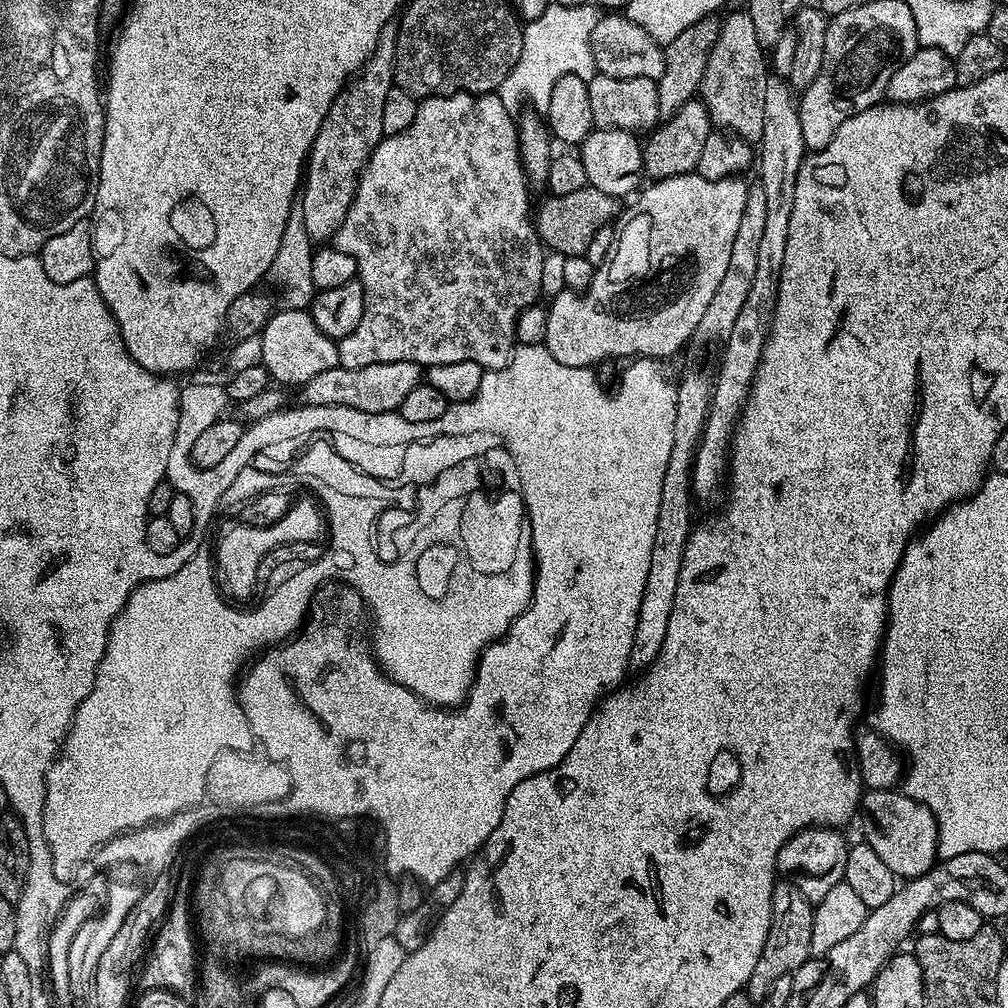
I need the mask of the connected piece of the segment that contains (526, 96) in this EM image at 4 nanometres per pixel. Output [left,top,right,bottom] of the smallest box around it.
[498,2,601,113]

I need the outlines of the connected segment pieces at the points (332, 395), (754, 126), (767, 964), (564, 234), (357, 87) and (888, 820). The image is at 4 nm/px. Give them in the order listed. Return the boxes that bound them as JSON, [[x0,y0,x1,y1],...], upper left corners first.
[[299,362,421,414],[699,10,770,142],[746,878,813,1002],[534,186,622,257],[298,28,396,242],[858,790,938,878]]

